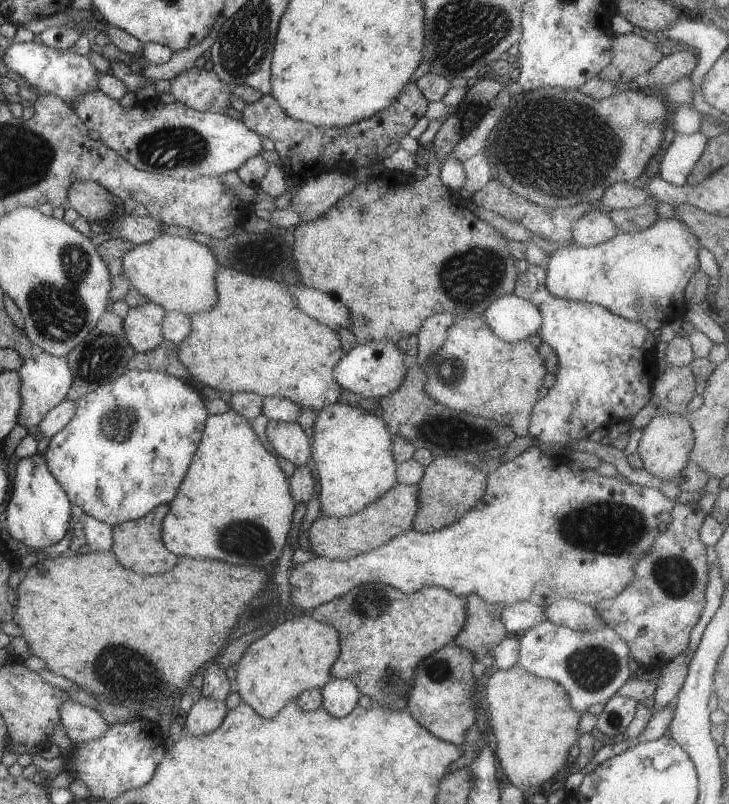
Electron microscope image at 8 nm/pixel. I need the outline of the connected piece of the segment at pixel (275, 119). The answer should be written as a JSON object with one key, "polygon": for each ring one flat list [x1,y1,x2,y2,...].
{"polygon":[[407,82,397,98,381,112,359,120,344,128,324,128,298,122,287,116,277,100,271,96,261,96,257,102,249,104,241,112,244,127,258,136,271,140,274,151,281,159,281,171,287,175,299,175,303,182,330,171,356,171,359,167,369,167,390,144,398,142,426,112,426,99,413,82]]}

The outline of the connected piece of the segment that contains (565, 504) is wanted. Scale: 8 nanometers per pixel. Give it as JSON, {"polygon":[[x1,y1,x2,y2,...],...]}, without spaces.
{"polygon":[[543,445,531,446,519,456,505,461,497,465,493,470,486,474,486,487,483,496,467,511,463,516,460,516,455,522,439,529,439,532,431,532,431,534,419,534,419,532,405,532,401,536,395,536,393,540,389,540,387,544,377,547,372,551,361,553,360,555,351,557,349,560,340,561,339,559,329,560,323,557,313,556,309,561,304,563,292,564,289,569,288,582,290,584,290,602,301,610,314,610,316,606,329,602,333,597,347,594,349,590,361,583,375,583,389,584,391,588,396,588,401,592,413,594,416,590,424,586,435,585,449,592,455,596,466,596,468,594,475,594,482,598,487,604,494,605,510,605,517,601,529,601,533,604,546,607,557,599,573,599,578,603,594,607,600,600,607,600,617,596,629,584,633,578,634,568,637,561,651,548,651,543,657,536,657,524,659,512,672,510,674,502,665,497,653,487,642,487,634,483,627,483,625,480,618,477,604,477,597,473,595,469,570,469,563,464,552,465,553,452,551,448]]}

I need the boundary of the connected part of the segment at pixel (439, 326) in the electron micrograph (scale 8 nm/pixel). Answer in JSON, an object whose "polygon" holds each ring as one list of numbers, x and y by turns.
{"polygon":[[436,313,421,324,417,337,417,357,415,363,423,365,431,354,437,352,437,348,445,341,447,328,453,324,455,316,446,313]]}

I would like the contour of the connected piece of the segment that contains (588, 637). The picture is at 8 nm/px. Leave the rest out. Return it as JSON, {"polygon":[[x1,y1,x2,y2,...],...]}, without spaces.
{"polygon":[[547,620,537,623,522,634,518,635,518,662,517,664,532,675,543,677,560,684,567,693,570,705,581,714,591,704,605,702,629,678,627,667,628,646,620,636,617,636,609,627,581,632,554,625]]}

